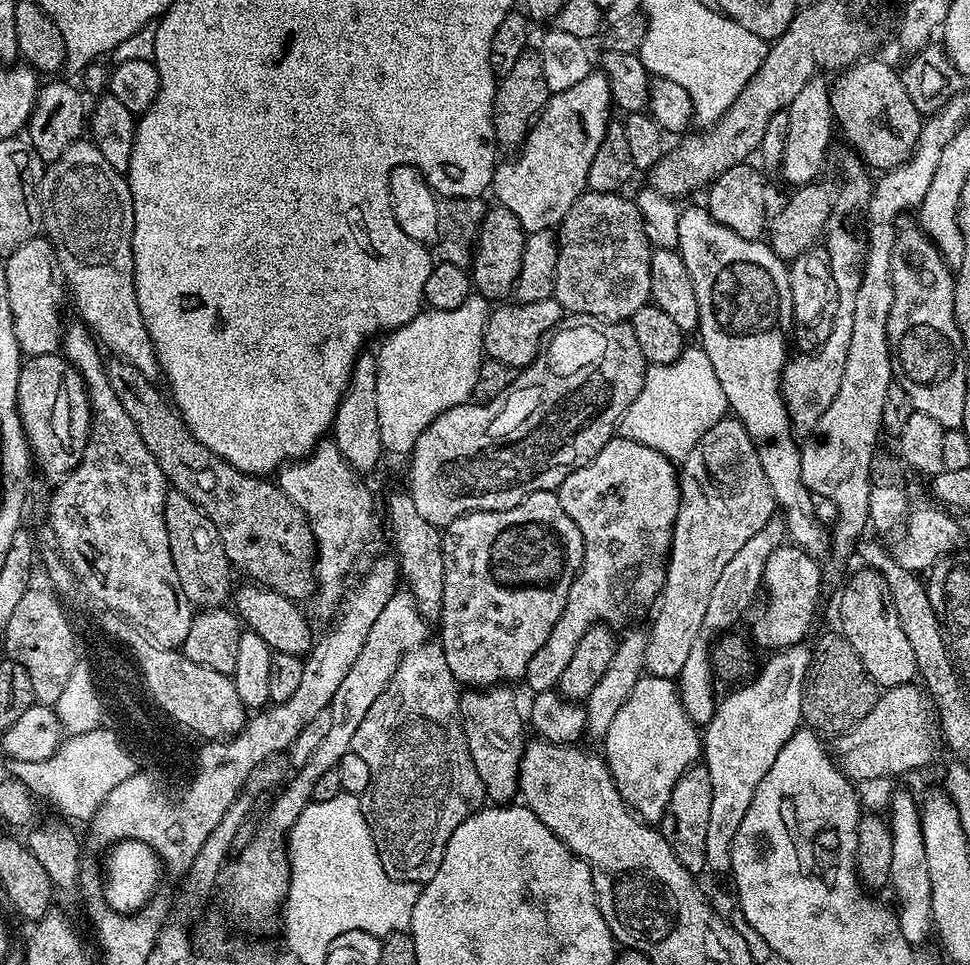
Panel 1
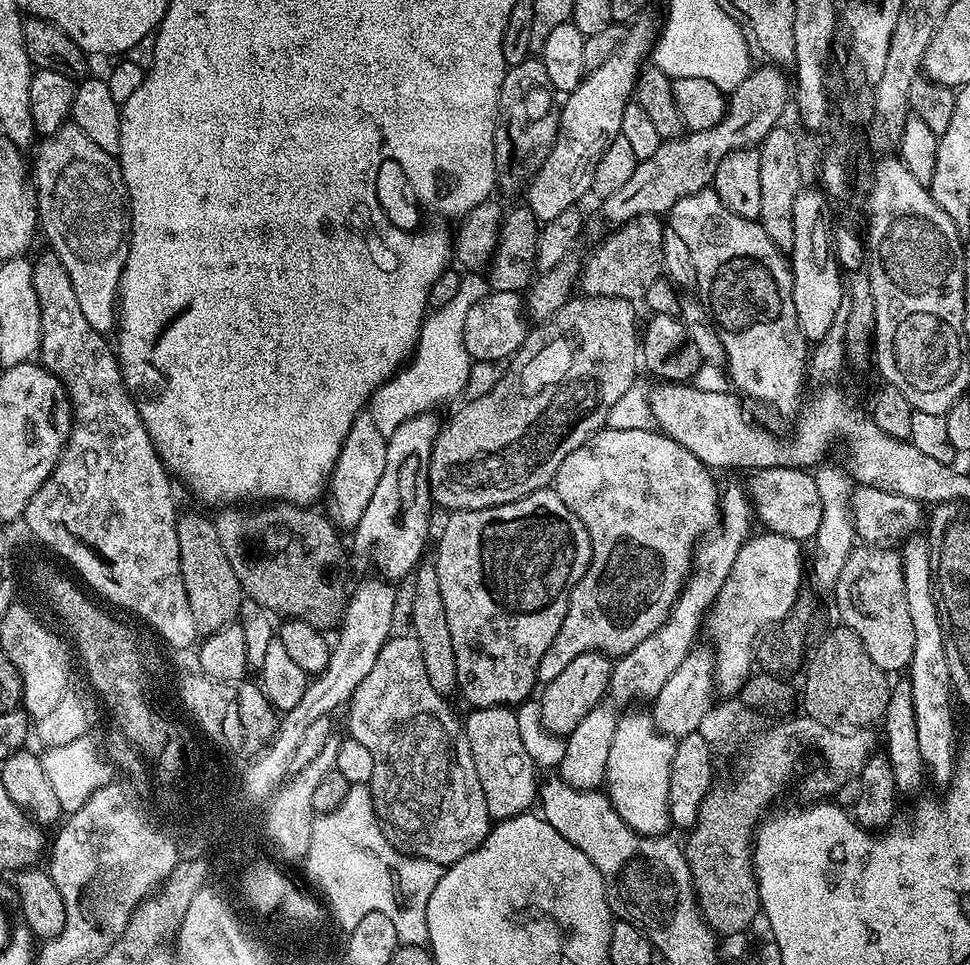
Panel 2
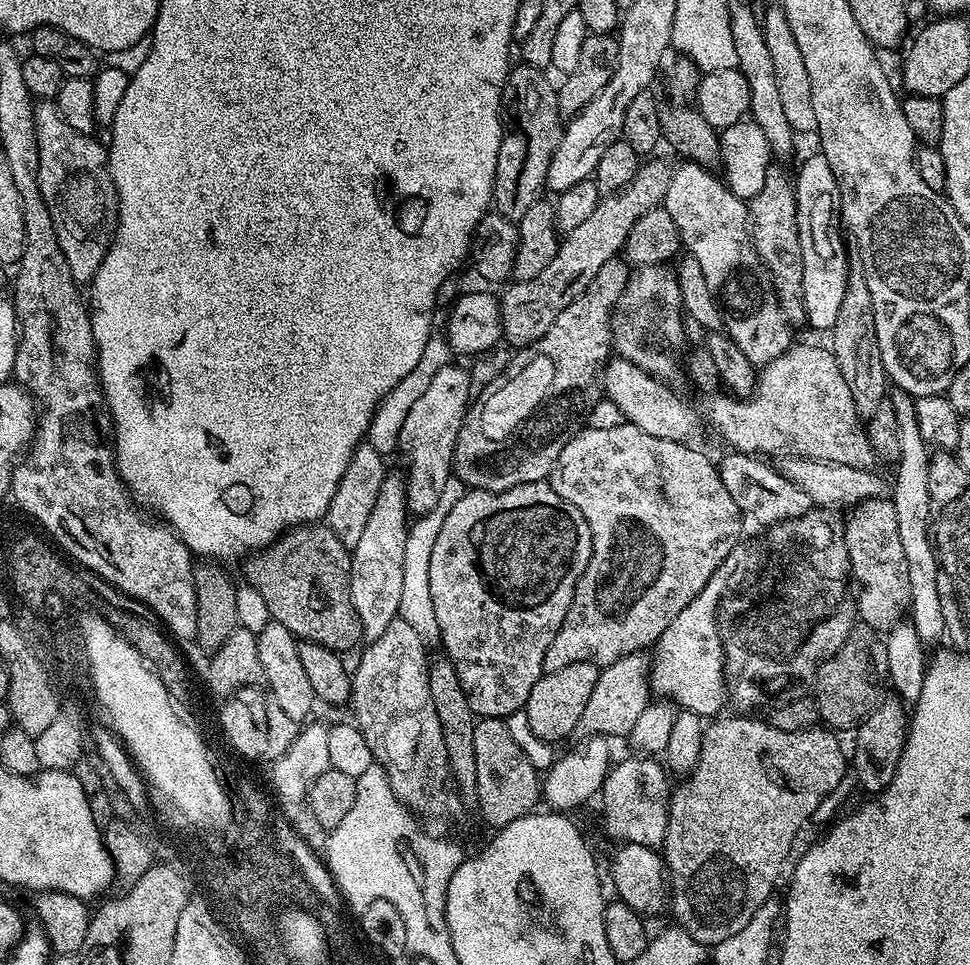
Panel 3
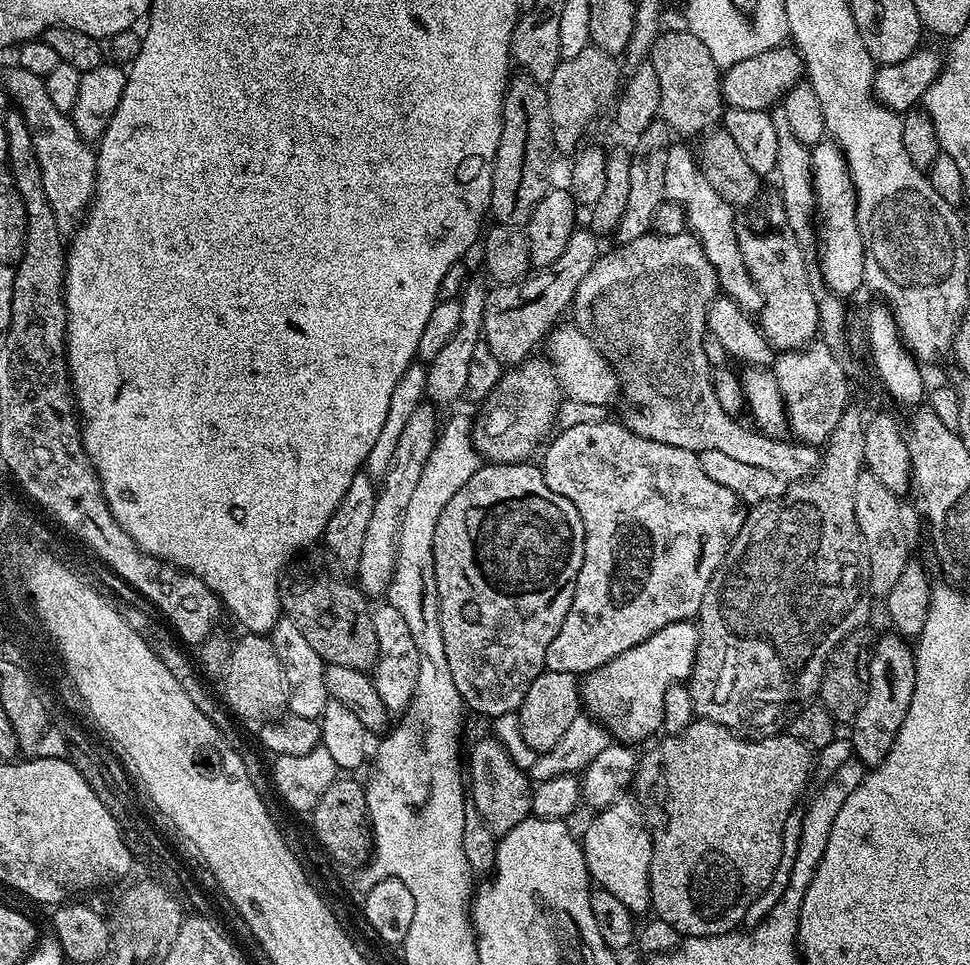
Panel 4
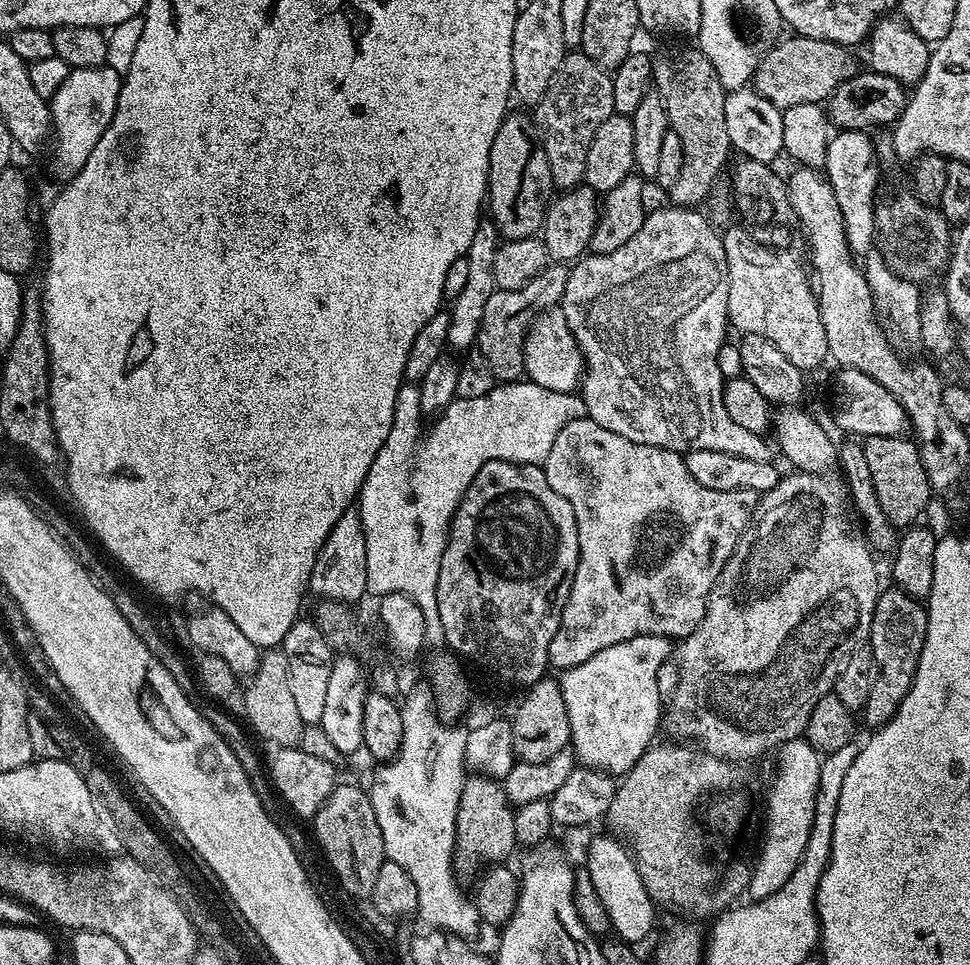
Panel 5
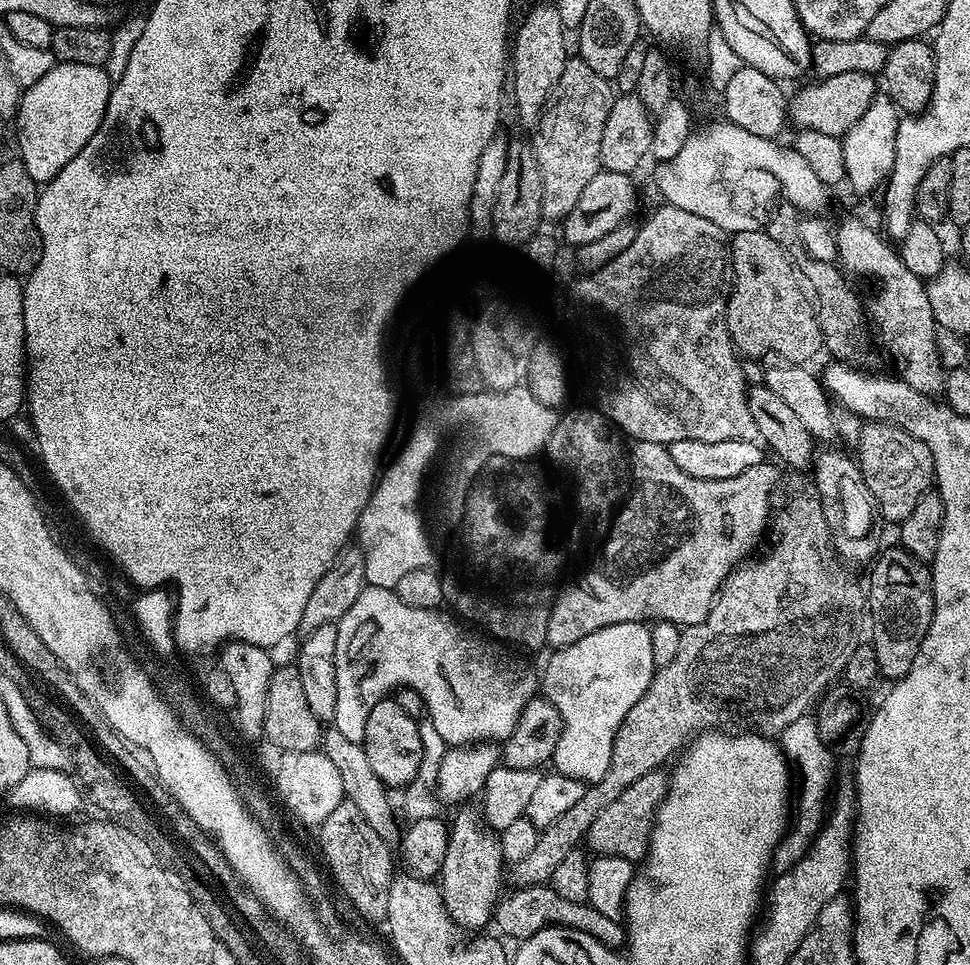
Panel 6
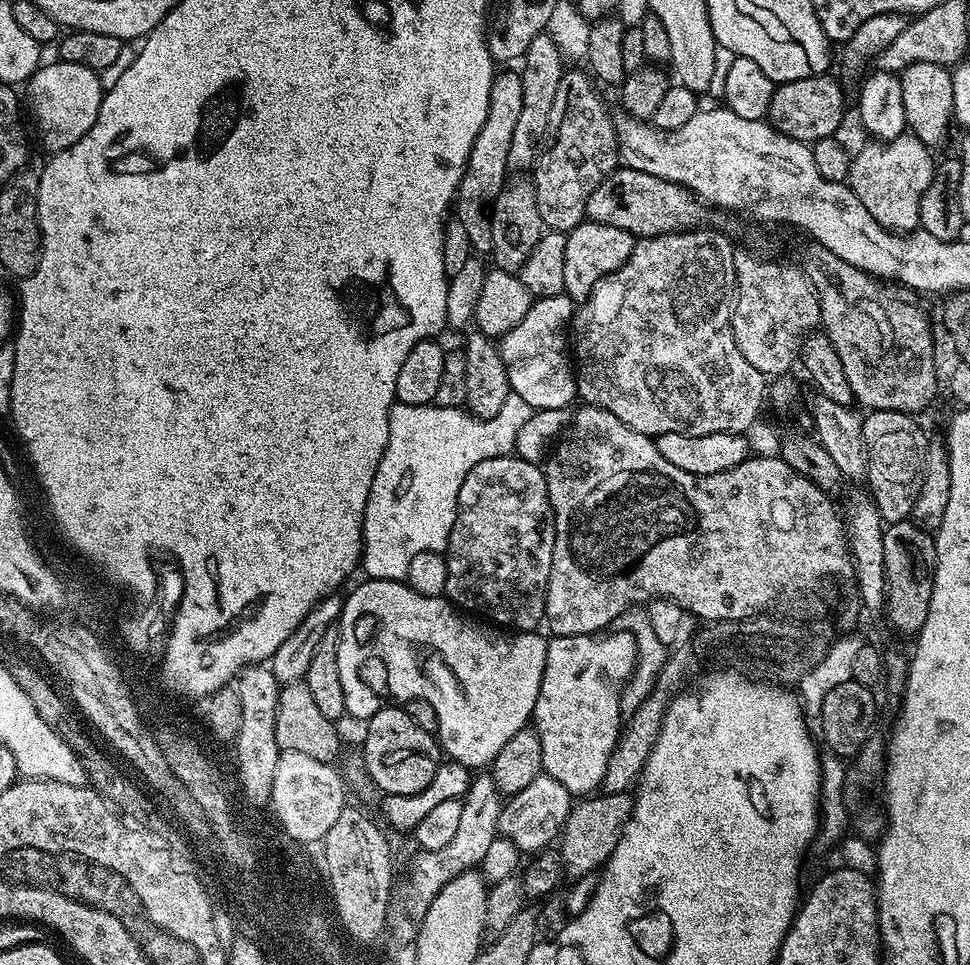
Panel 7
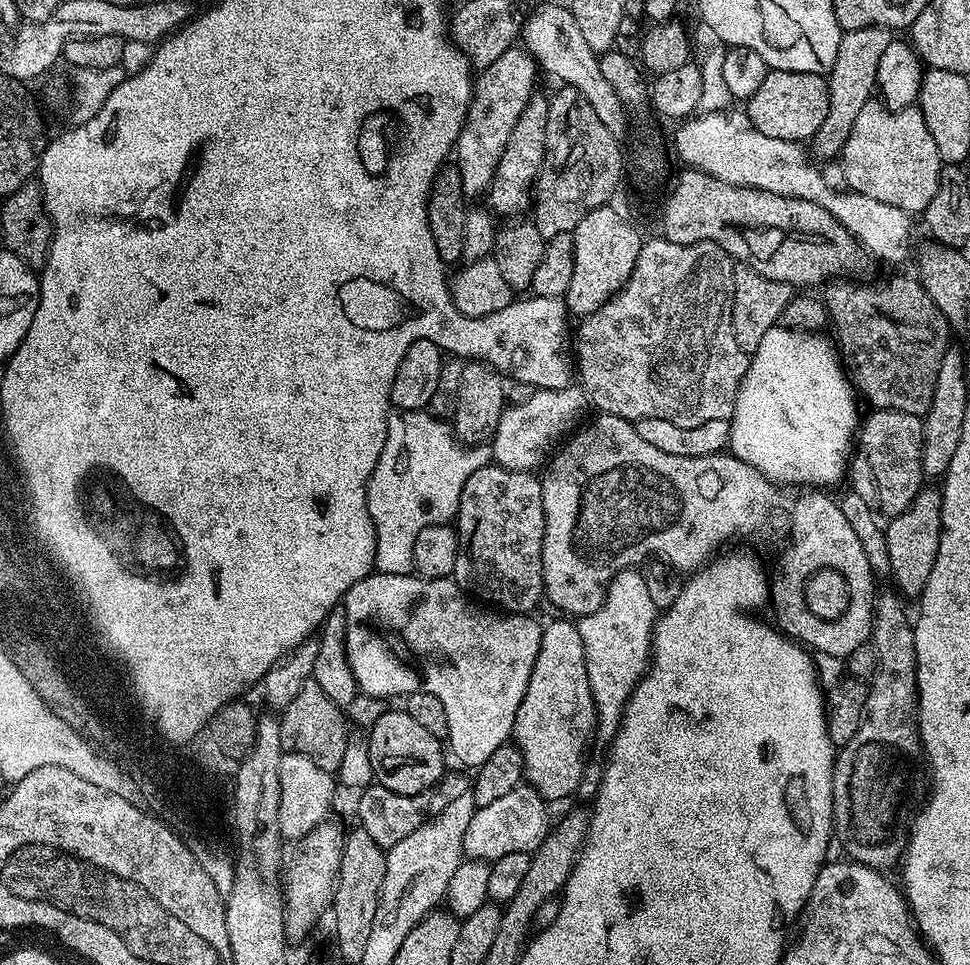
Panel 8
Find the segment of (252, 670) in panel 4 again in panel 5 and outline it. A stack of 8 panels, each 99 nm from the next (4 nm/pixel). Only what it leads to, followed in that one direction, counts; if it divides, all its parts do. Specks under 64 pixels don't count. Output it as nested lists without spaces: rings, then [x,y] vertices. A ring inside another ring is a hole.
[[[283,650],[265,651],[261,655],[258,670],[252,676],[247,677],[245,684],[248,685],[245,688],[243,685],[242,696],[244,692],[244,716],[248,719],[248,722],[246,721],[247,727],[252,732],[256,731],[262,739],[269,740],[270,743],[276,744],[275,746],[280,748],[291,748],[299,745],[300,736],[304,733],[306,726],[302,722],[301,716],[298,715],[298,709],[290,690],[290,666],[286,666],[286,654]]]

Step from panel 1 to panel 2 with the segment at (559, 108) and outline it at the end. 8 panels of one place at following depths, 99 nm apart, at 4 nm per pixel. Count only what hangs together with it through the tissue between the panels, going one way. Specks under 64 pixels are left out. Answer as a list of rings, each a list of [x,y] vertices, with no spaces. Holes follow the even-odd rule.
[[[648,18],[637,19],[628,28],[622,46],[602,66],[591,69],[573,92],[567,93],[568,101],[565,104],[563,101],[560,108],[560,128],[554,146],[526,189],[526,206],[537,220],[547,222],[558,218],[562,210],[577,207],[579,200],[591,193],[594,166],[598,166],[606,146],[620,135],[622,113],[633,99],[636,79],[652,55],[657,35],[657,25],[652,25]]]

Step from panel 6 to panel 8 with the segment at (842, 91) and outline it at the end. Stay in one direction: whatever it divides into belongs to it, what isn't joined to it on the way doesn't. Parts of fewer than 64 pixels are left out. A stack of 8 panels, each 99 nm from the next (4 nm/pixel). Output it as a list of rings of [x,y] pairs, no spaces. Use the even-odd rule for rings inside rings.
[[[770,70],[762,78],[762,86],[746,101],[750,122],[762,134],[770,138],[782,138],[793,142],[811,141],[812,135],[826,122],[830,110],[828,82],[824,76],[805,72],[778,72]]]

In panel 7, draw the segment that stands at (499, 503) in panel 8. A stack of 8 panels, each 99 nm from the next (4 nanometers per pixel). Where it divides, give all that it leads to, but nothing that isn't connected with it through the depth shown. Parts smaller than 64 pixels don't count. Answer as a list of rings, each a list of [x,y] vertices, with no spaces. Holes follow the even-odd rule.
[[[515,454],[478,462],[478,466],[466,474],[462,490],[458,490],[456,521],[446,549],[448,577],[444,596],[457,608],[479,614],[493,625],[522,632],[537,631],[545,623],[546,586],[550,582],[555,537],[556,516],[550,506],[544,469],[539,463]]]

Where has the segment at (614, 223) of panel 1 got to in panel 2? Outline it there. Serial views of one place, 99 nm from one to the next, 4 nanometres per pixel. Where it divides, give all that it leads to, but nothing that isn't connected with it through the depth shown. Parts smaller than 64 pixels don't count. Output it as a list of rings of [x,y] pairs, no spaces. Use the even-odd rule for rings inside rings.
[[[639,216],[633,220],[619,225],[612,233],[589,254],[583,257],[580,275],[578,277],[578,288],[585,296],[605,296],[606,298],[622,298],[640,302],[640,299],[656,284],[656,279],[662,276],[664,259],[662,258],[662,242],[664,241],[664,228],[644,228],[645,217]]]

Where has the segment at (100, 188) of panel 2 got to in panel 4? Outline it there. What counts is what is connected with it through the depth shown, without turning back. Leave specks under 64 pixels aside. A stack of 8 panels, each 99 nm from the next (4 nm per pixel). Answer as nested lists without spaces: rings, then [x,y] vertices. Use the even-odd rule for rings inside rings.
[[[12,66],[4,76],[4,84],[17,104],[13,105],[32,131],[38,166],[42,166],[42,186],[54,210],[54,218],[61,230],[71,229],[85,215],[96,189],[96,154],[93,145],[80,137],[80,131],[72,124],[71,115],[57,110],[54,102],[50,102],[44,77],[30,74],[30,70],[25,68]]]

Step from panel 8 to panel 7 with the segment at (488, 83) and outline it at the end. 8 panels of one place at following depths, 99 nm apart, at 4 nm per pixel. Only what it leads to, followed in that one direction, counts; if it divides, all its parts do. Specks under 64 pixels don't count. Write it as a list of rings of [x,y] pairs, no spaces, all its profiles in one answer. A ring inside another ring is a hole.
[[[519,71],[504,72],[501,76],[500,73],[493,75],[490,86],[490,110],[486,110],[486,122],[482,122],[482,130],[478,130],[478,138],[474,138],[468,165],[454,201],[455,219],[462,222],[466,235],[470,237],[473,253],[476,254],[488,254],[492,250],[490,242],[492,207],[510,176],[508,167],[510,141],[514,138],[514,126],[518,123],[521,111],[522,82]]]

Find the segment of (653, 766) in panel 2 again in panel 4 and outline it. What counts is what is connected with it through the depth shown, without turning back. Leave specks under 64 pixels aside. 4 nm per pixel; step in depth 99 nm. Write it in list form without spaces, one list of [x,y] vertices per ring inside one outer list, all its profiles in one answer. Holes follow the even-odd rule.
[[[621,798],[599,809],[582,835],[582,847],[589,877],[599,887],[610,890],[634,916],[640,916],[652,906],[652,882],[648,878],[652,869],[652,834],[645,813],[643,816],[629,800]]]

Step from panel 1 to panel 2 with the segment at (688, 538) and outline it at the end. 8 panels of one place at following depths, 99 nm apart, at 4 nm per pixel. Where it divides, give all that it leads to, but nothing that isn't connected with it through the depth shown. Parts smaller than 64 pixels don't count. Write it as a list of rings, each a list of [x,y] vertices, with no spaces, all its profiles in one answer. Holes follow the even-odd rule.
[[[736,484],[730,485],[728,489],[725,487],[720,498],[720,523],[715,531],[703,537],[696,545],[688,581],[685,582],[678,598],[672,603],[666,622],[662,622],[662,626],[654,630],[650,638],[638,642],[634,650],[630,650],[613,663],[610,685],[610,696],[613,701],[652,702],[662,686],[673,677],[674,670],[682,665],[683,659],[697,643],[696,634],[702,630],[702,621],[722,590],[734,566],[734,558],[738,558],[738,550],[746,543],[753,531],[752,524],[754,525],[754,509],[747,491]]]

